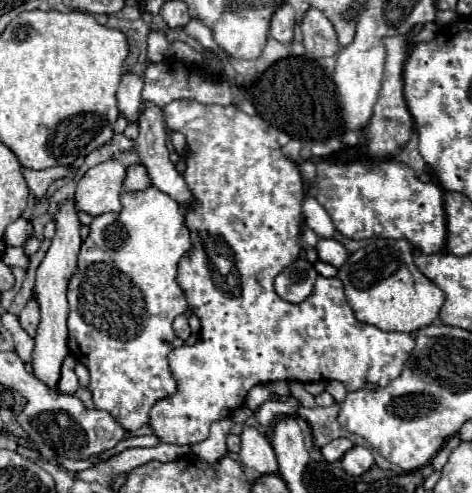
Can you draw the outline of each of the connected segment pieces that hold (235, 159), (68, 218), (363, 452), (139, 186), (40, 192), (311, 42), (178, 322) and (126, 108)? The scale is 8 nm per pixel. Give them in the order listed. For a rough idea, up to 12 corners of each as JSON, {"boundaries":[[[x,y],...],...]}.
{"boundaries":[[[175,100],[201,342],[169,354],[161,442],[257,384],[397,378],[415,340],[337,276],[291,304],[303,178],[277,128]],[[75,202],[37,268],[41,322],[33,374],[57,390],[67,348],[67,286],[77,268]],[[353,446],[339,462],[347,474],[361,476],[373,466],[367,448]],[[131,164],[125,190],[145,190],[151,178],[143,164]],[[71,166],[39,172],[23,168],[23,176],[35,198],[45,196],[49,184],[65,178]],[[311,8],[301,22],[311,54],[339,52],[335,28]],[[185,314],[173,320],[173,330],[181,340],[189,338]],[[125,72],[117,90],[119,112],[139,118],[143,78]]]}

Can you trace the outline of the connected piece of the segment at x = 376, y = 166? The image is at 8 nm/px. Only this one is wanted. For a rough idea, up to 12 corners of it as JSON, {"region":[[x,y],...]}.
{"region":[[393,158],[319,160],[347,238],[445,248],[443,190]]}

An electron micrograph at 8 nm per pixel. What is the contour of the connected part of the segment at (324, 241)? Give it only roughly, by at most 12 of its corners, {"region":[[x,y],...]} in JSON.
{"region":[[333,238],[317,242],[323,262],[339,268],[347,260],[347,250]]}

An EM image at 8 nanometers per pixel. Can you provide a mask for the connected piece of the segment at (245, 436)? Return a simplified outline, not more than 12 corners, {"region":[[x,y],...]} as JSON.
{"region":[[255,428],[241,432],[241,462],[277,474],[271,442]]}

